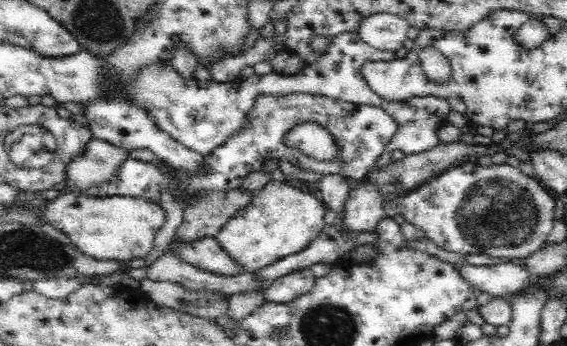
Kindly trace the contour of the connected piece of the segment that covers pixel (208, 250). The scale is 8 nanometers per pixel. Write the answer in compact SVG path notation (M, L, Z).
M202 237L192 242L172 239L168 242L168 252L180 262L208 273L224 277L235 277L244 273L244 268L232 260L228 252L220 248L213 237Z

